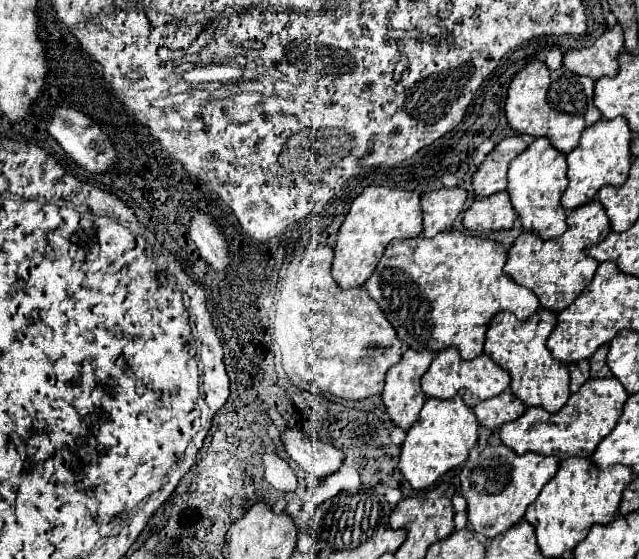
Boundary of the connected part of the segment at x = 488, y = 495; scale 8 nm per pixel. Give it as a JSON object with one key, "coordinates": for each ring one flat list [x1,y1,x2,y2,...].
{"coordinates":[[505,444,485,448,475,460,467,460,461,468,461,494,467,500,469,524,477,534,485,538,495,538,497,534,505,532,513,524,517,524,525,510,535,498,539,496,541,488,555,476,559,468,559,458,541,456,535,452,515,454]]}

